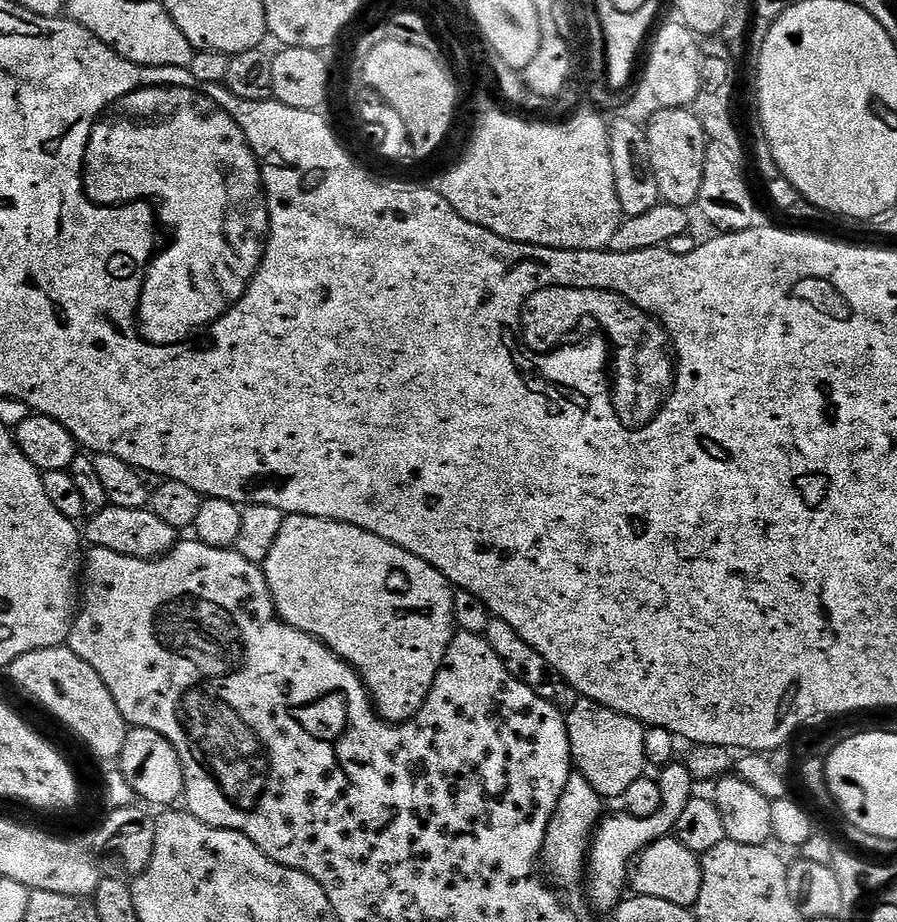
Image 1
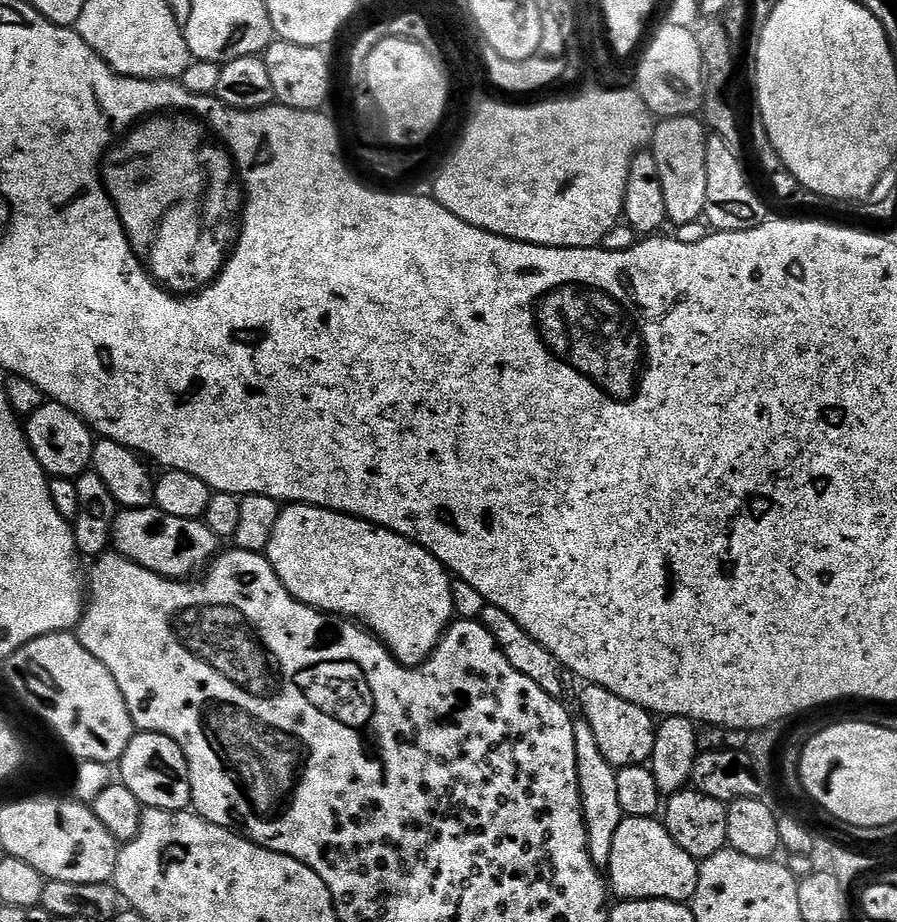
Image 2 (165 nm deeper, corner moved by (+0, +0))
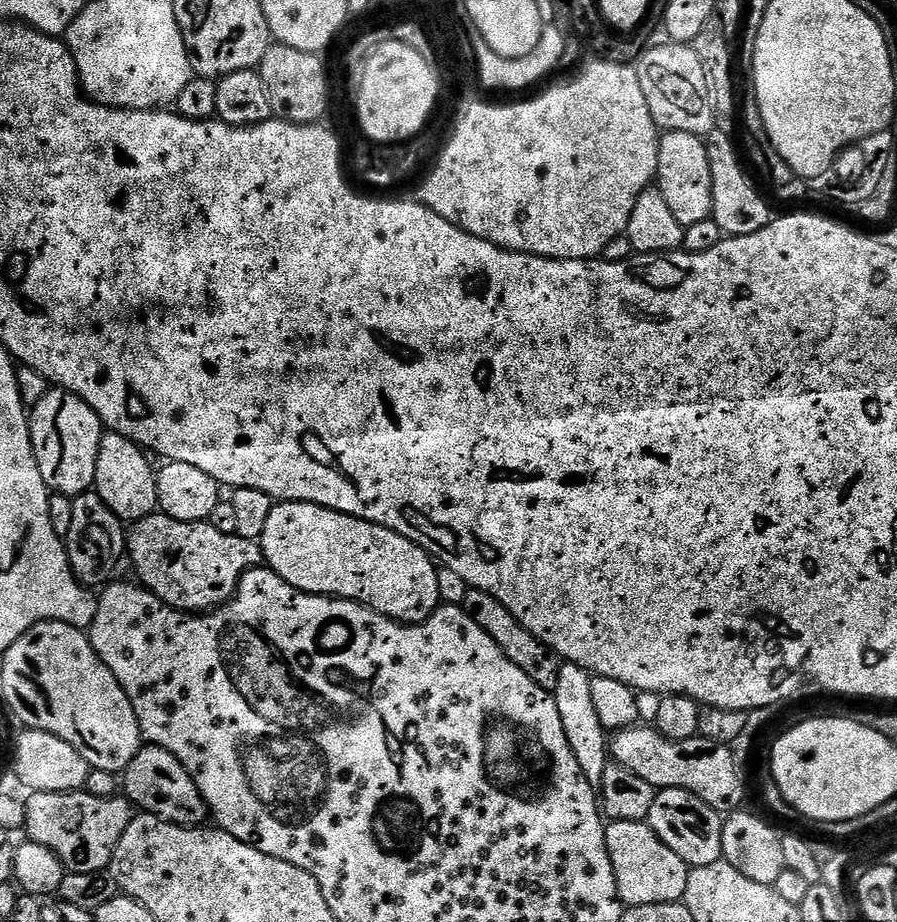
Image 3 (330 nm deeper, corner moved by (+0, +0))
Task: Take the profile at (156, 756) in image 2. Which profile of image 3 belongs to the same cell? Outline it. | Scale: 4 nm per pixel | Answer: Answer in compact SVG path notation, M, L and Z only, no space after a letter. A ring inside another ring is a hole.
M141 747L140 753L122 773L122 788L137 809L152 812L172 824L200 826L207 821L204 819L209 819L208 803L202 798L194 778L184 769L182 762L164 748Z

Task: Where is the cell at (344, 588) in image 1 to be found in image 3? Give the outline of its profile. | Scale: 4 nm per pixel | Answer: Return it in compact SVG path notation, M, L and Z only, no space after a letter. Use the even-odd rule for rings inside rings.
M286 500L273 503L270 518L266 522L266 530L262 530L258 543L267 567L271 568L273 572L277 572L290 586L294 586L303 592L313 592L316 596L335 596L342 600L353 600L355 604L364 604L367 608L372 608L392 620L399 620L402 624L420 624L426 618L433 616L436 609L441 607L442 601L438 594L437 561L433 559L428 549L416 544L410 538L398 534L393 528L387 528L385 524L375 524L369 520L335 512L333 508L327 508L321 504L311 504L305 500Z

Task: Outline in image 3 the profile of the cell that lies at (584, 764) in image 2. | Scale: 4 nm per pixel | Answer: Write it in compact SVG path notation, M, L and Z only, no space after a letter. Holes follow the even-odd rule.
M561 663L560 673L558 674L558 686L554 690L558 714L562 714L562 730L566 730L566 738L578 758L578 764L586 774L586 778L594 786L599 786L606 774L606 766L610 763L610 736L602 726L598 718L598 709L594 706L594 697L590 694L592 686L592 676L582 666L578 664Z

